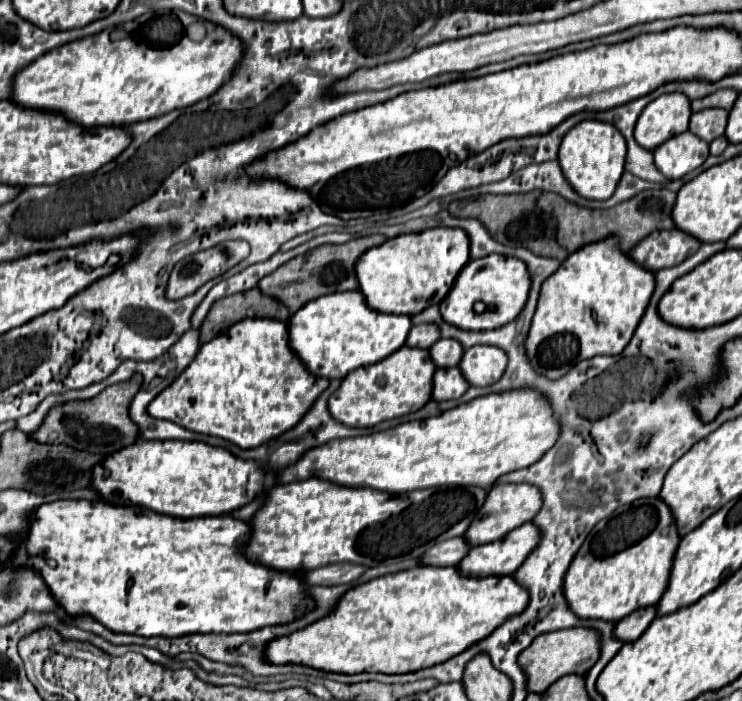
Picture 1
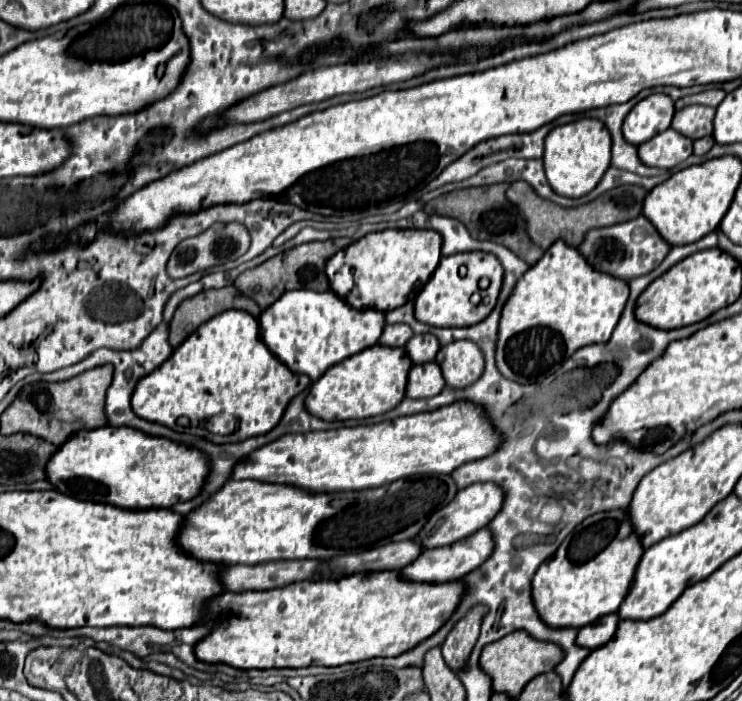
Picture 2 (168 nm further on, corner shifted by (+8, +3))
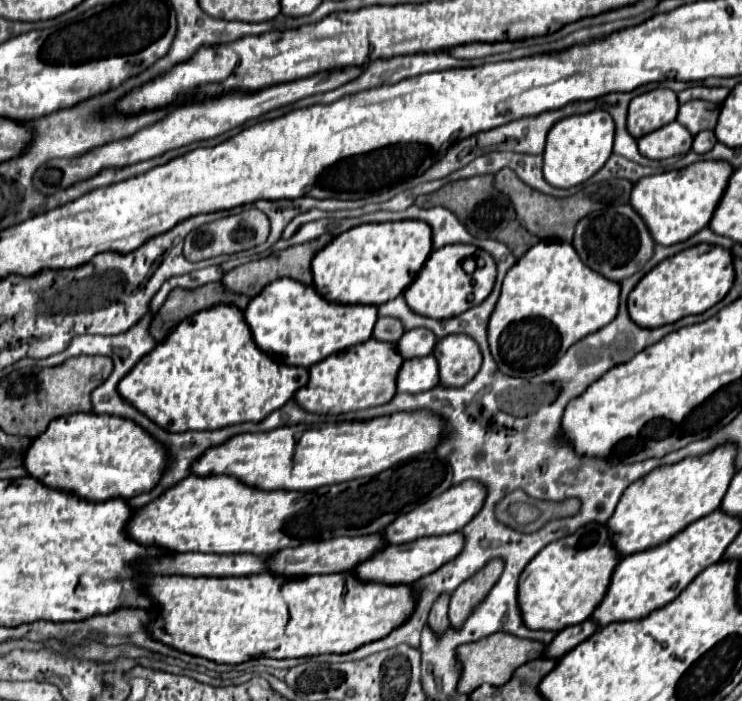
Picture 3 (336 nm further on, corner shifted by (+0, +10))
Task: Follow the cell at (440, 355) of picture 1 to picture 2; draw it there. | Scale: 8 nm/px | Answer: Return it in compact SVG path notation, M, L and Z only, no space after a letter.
M416 334L404 346L404 352L412 360L412 364L432 362L436 358L438 350L440 350L440 344L438 344L436 336L432 336L432 334Z

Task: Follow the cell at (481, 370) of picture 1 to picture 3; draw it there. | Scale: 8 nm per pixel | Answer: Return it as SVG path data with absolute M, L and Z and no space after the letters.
M446 335L432 353L438 361L440 383L446 387L462 387L480 371L482 353L468 335Z

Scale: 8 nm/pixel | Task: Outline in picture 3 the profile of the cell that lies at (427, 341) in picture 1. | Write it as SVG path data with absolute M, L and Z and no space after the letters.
M380 317L376 321L376 327L374 327L374 333L372 337L378 339L378 341L388 341L388 343L396 343L400 341L400 337L404 335L404 325L394 319L394 317Z

